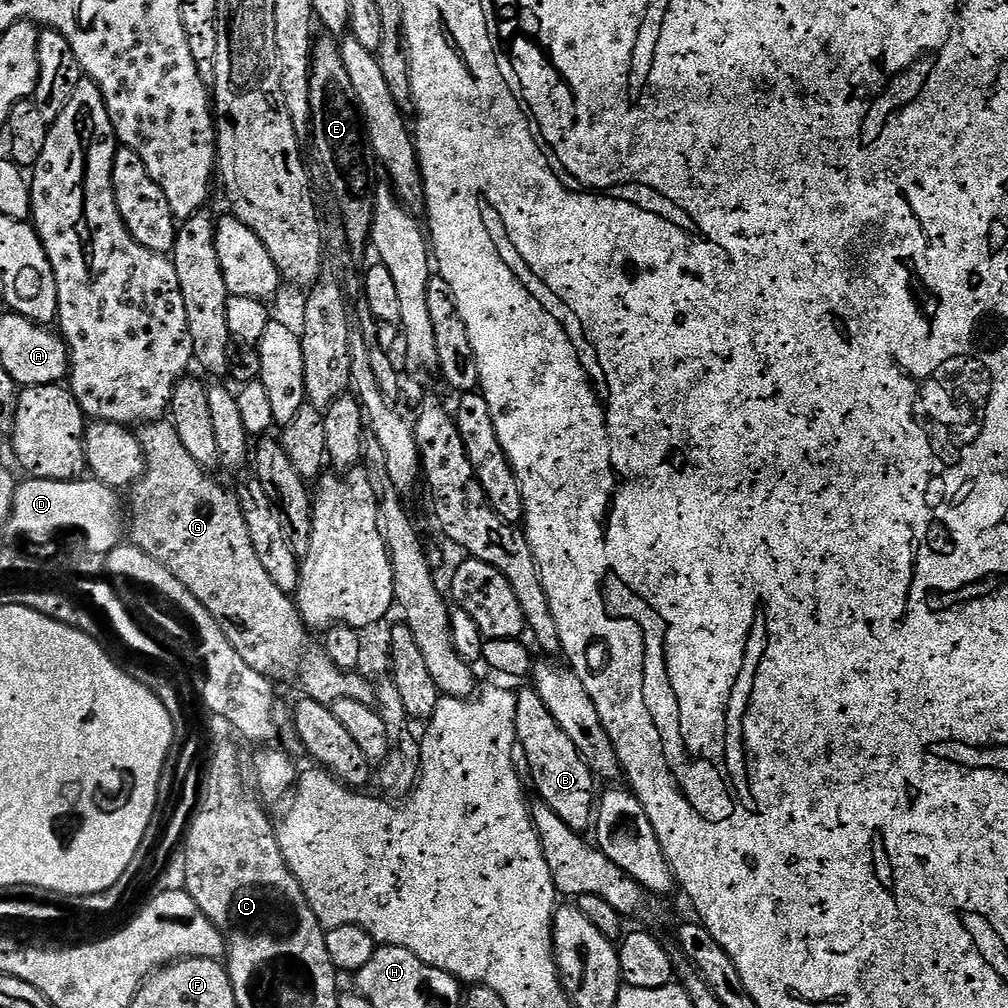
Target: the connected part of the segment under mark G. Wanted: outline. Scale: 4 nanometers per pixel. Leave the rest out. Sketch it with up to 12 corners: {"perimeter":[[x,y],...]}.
{"perimeter":[[171,419],[139,429],[131,543],[250,670],[372,704],[266,574],[235,491]]}

